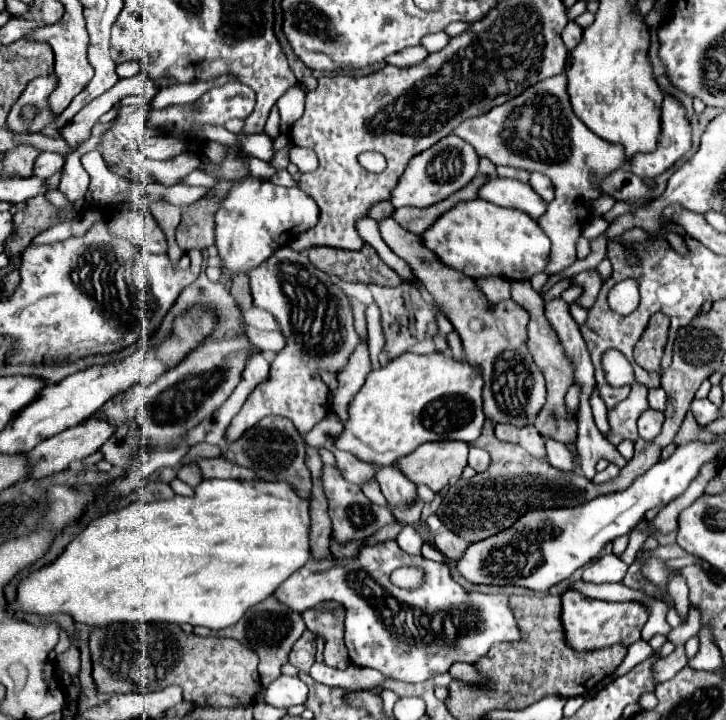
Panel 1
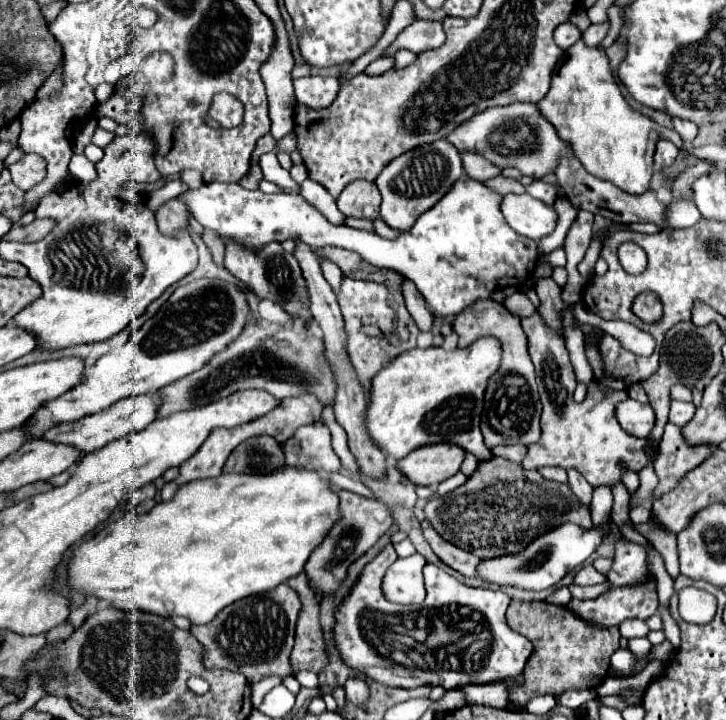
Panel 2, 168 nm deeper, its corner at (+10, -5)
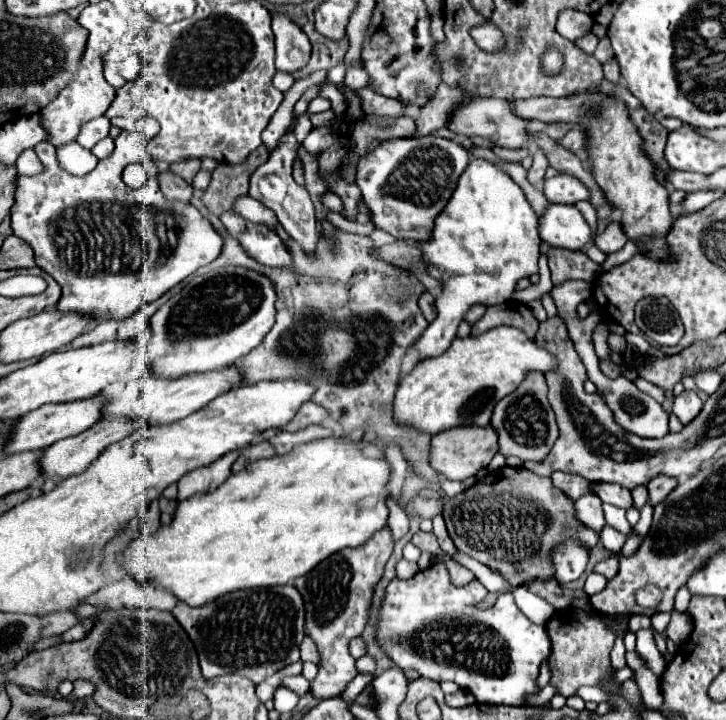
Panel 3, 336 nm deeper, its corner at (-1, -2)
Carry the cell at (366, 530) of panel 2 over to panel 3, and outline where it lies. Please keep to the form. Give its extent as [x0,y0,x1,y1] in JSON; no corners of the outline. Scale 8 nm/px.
[295,526,393,698]

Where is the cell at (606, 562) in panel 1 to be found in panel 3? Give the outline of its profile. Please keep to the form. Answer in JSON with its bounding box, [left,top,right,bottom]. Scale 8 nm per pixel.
[583,572,607,596]

